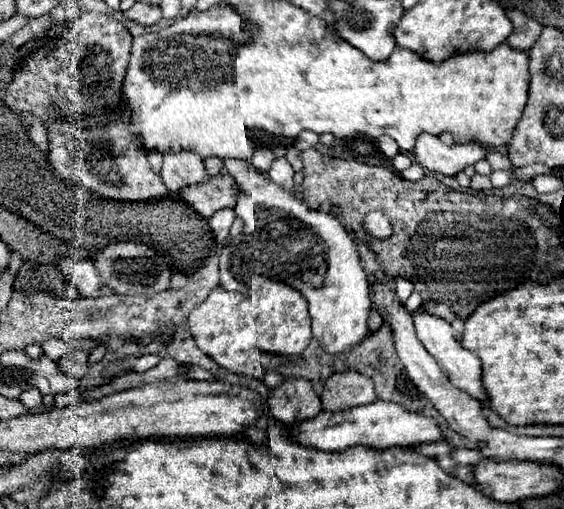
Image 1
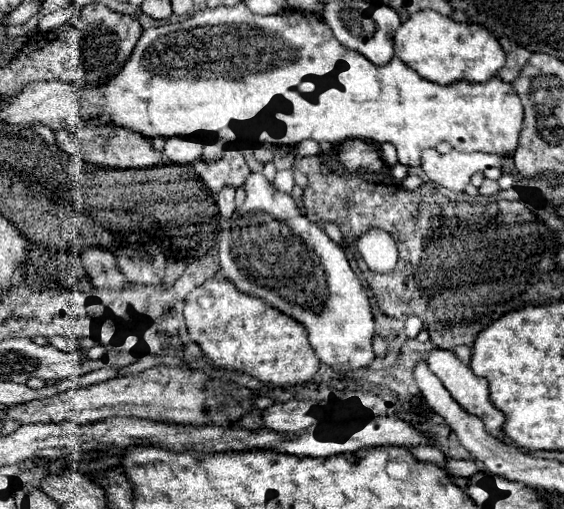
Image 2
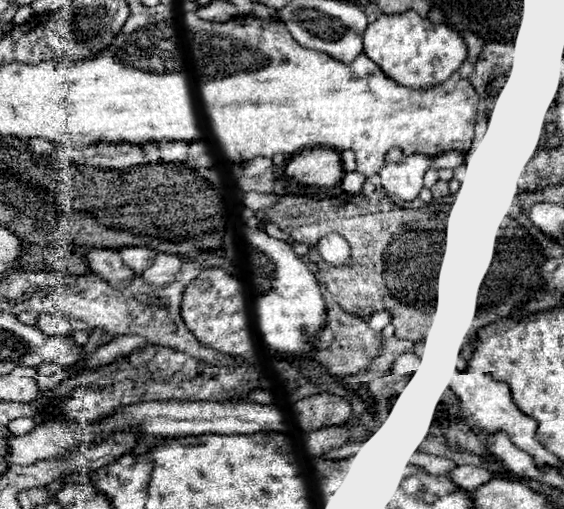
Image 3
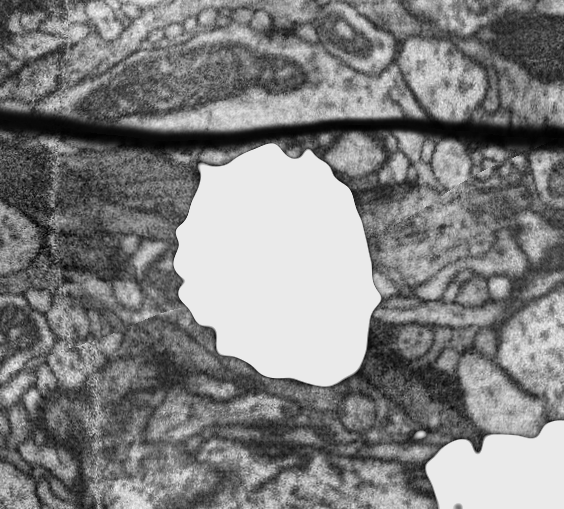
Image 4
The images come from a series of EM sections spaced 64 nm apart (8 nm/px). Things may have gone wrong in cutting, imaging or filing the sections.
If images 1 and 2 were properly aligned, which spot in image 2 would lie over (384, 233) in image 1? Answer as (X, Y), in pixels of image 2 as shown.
(386, 261)

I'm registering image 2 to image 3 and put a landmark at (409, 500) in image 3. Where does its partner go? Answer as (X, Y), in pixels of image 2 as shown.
(399, 482)

